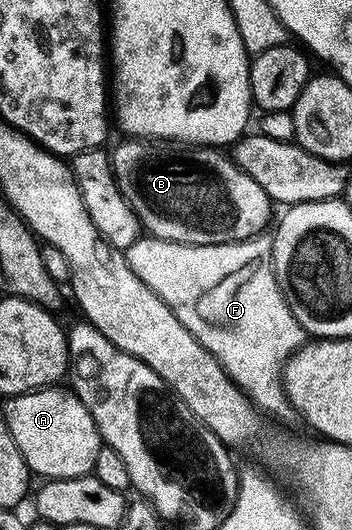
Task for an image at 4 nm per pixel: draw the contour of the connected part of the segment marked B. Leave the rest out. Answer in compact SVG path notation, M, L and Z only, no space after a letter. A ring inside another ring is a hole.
M128 138L111 153L112 173L126 202L140 219L141 229L151 239L165 245L178 244L189 248L216 248L219 244L239 244L269 231L274 202L236 165L227 151L177 144L166 140Z

